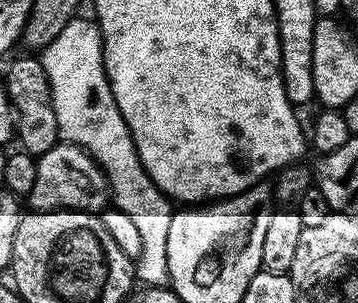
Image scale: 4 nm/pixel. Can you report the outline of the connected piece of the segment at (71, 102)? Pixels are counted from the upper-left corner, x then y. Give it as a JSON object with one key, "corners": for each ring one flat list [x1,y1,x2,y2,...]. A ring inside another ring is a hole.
{"corners":[[78,17,71,19,69,25,53,37,51,44,43,48,41,58,53,93,60,140,76,143,91,154,107,177,114,206,129,213,141,236,141,257,134,260,136,280,149,287,167,287,169,261,165,245,169,245,173,203,157,189,141,165,141,157,125,125,125,117,121,117,121,109,117,109,111,83,103,68,103,38,98,22]]}

